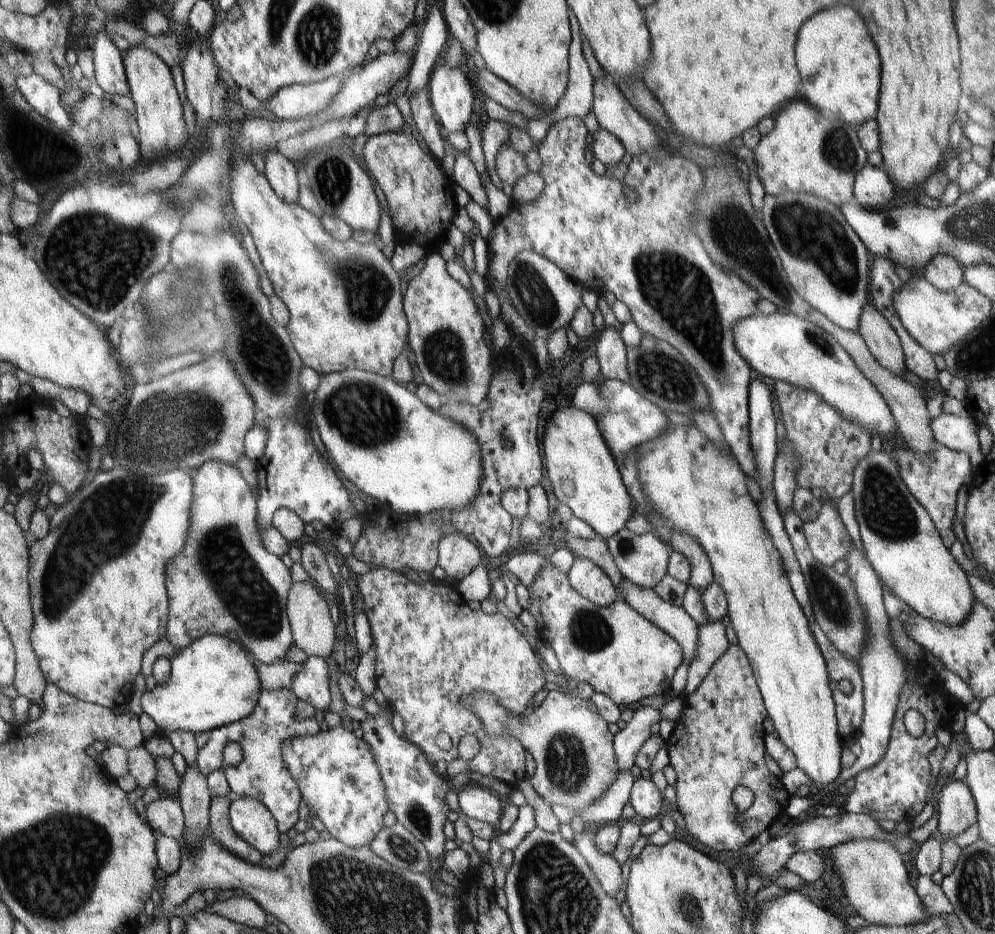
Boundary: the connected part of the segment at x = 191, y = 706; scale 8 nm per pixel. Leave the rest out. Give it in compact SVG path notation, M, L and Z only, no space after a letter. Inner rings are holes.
M206 634L198 640L194 640L190 646L183 648L178 656L171 660L170 680L162 686L156 685L153 690L144 691L141 697L141 708L148 714L156 726L159 733L178 732L210 732L229 724L234 724L252 714L252 710L258 702L260 696L260 678L256 672L257 661L246 651L240 642L220 636L220 634Z

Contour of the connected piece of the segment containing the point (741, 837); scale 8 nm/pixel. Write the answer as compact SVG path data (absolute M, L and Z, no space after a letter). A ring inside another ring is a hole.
M731 644L710 668L702 684L692 694L685 695L682 701L684 710L671 736L665 741L669 764L676 773L677 810L684 818L686 830L698 842L720 852L731 850L738 853L749 842L757 840L764 830L769 830L771 824L785 812L790 799L780 779L768 770L764 760L766 733L762 724L767 710L751 664L740 645ZM736 786L746 786L754 793L752 805L744 812L739 812L732 802L732 791Z

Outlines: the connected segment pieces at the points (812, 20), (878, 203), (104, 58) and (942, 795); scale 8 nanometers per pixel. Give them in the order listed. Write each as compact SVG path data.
M838 4L810 16L798 32L795 60L800 72L802 96L820 113L855 126L867 120L876 120L881 87L880 58L868 30L864 28L864 22L850 6Z
M867 162L856 175L853 193L859 205L881 207L894 198L894 184L883 168L876 168Z
M101 30L95 36L92 47L94 54L95 78L105 96L115 95L130 97L122 56L110 40L109 33Z
M964 780L947 782L938 794L938 831L957 837L977 822L974 797Z

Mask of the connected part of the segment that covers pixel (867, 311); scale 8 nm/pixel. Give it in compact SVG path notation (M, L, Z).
M864 304L858 322L858 332L872 356L892 374L902 377L907 366L899 336L874 305Z

